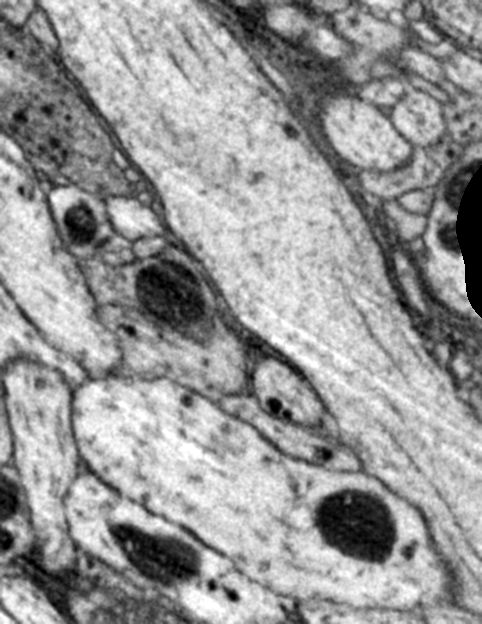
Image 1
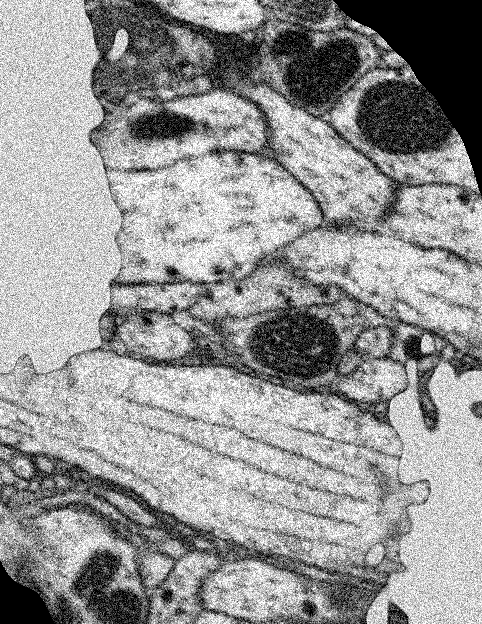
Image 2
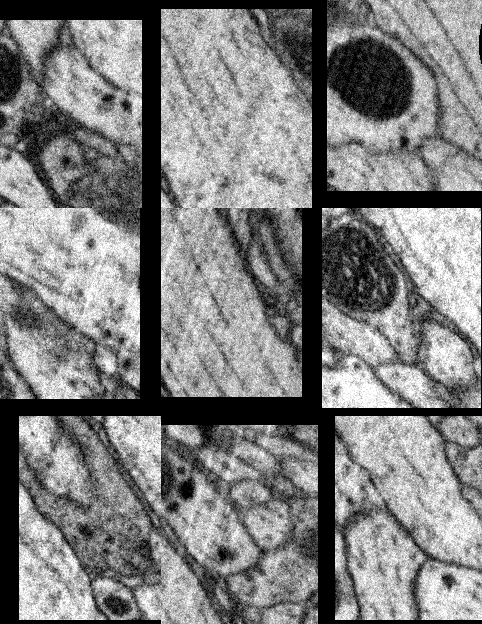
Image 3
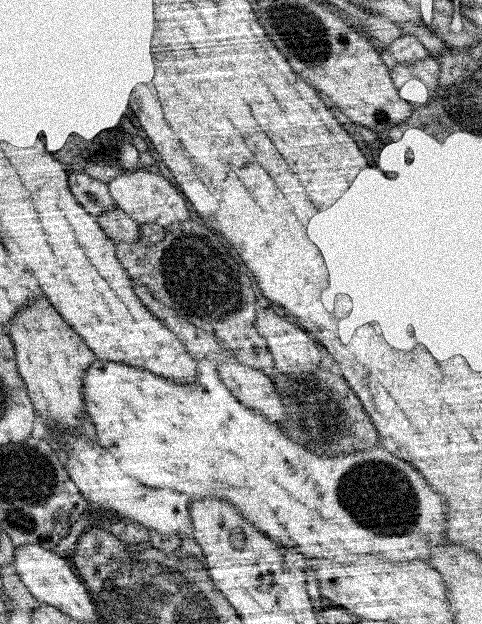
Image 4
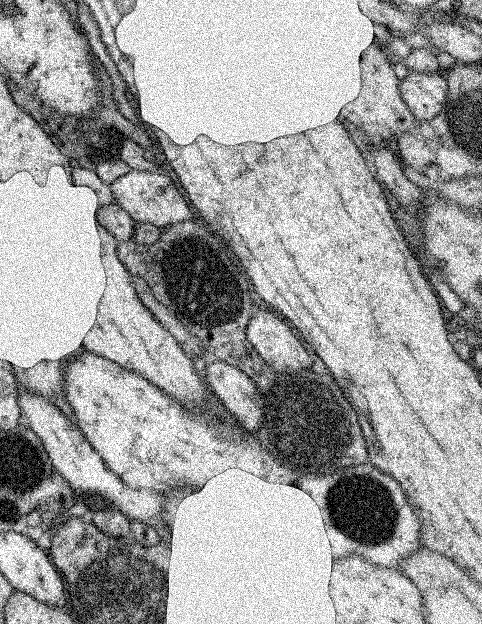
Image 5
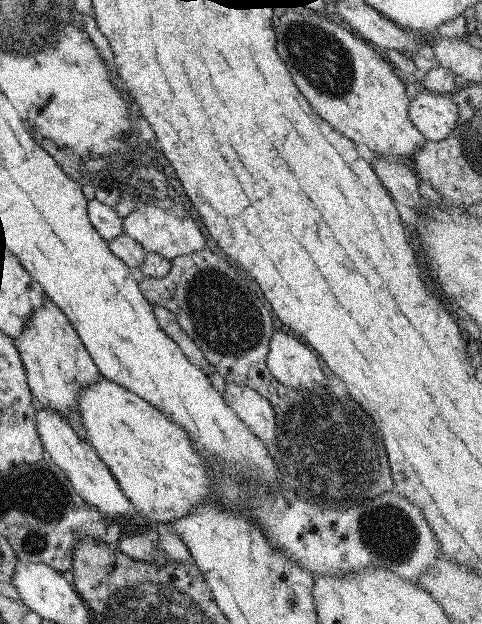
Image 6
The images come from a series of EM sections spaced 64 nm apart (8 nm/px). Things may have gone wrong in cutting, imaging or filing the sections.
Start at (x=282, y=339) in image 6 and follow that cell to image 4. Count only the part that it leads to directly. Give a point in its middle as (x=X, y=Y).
(x=295, y=354)

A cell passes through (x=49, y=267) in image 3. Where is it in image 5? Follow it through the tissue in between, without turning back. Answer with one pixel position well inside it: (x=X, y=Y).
(x=155, y=445)

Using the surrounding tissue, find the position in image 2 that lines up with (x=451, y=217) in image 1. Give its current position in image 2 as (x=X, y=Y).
(x=122, y=576)

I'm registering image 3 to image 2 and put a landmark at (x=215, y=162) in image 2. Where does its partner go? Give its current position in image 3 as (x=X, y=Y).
(x=119, y=71)

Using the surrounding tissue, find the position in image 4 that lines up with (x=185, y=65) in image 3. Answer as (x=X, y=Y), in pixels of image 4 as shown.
(x=183, y=55)

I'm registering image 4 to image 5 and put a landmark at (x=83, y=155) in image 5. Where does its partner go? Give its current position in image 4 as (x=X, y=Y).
(x=77, y=160)

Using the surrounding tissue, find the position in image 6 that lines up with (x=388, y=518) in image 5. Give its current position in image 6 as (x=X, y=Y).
(x=414, y=542)

